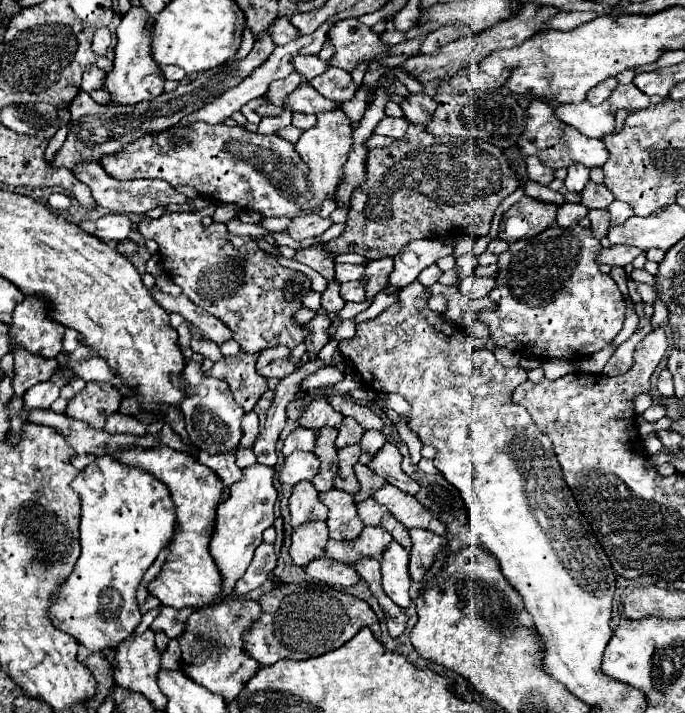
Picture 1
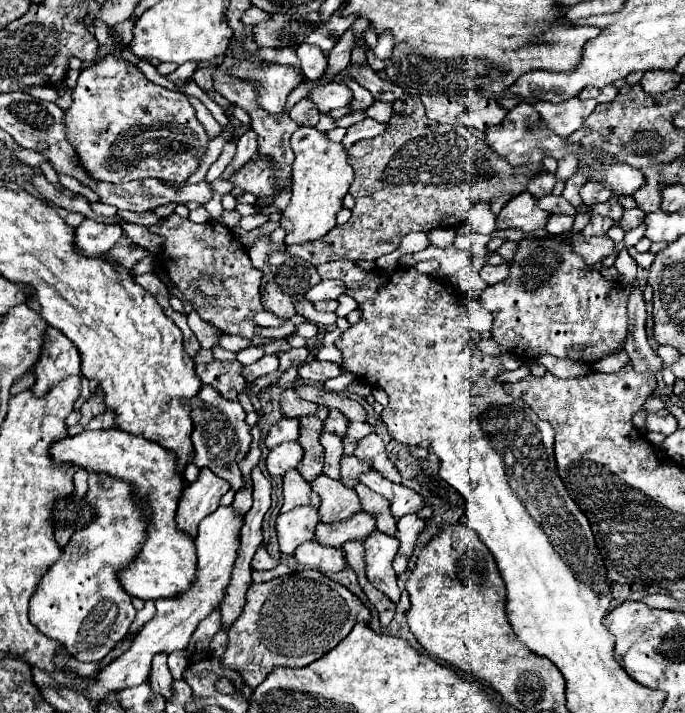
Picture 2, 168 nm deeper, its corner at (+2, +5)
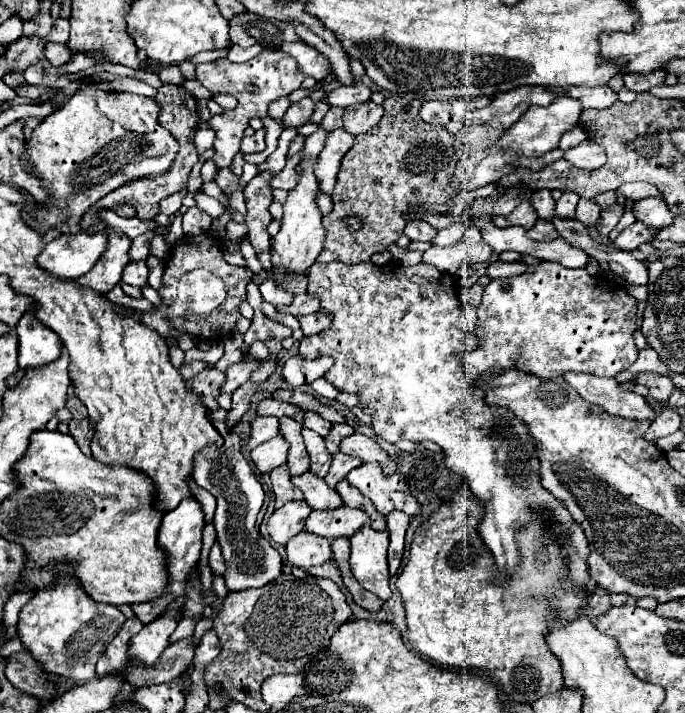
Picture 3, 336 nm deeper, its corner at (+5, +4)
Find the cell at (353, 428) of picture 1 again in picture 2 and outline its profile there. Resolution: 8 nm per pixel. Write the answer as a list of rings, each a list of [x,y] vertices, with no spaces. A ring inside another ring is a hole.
[[[331,409],[329,419],[325,421],[325,427],[323,427],[323,429],[325,429],[327,433],[333,433],[333,435],[343,437],[343,435],[347,433],[347,425],[349,425],[349,421],[343,417],[343,413],[339,413],[339,411]]]

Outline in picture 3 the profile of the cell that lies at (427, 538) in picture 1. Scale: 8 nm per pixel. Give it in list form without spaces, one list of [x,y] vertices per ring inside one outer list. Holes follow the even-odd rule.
[[[392,510],[390,514],[386,514],[386,530],[390,534],[390,548],[388,548],[388,564],[390,564],[390,574],[394,576],[398,572],[398,566],[402,562],[402,554],[404,554],[404,536],[406,536],[406,528],[410,524],[410,516],[398,510]]]

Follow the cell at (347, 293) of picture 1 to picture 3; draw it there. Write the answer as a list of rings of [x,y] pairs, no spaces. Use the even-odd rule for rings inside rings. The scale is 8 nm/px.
[[[296,294],[290,306],[278,306],[278,312],[284,314],[292,314],[292,316],[304,316],[304,314],[312,314],[316,312],[320,306],[320,302],[316,298],[310,298],[308,294]]]

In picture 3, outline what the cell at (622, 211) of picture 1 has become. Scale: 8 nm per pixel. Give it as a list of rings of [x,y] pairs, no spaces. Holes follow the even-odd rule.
[[[634,222],[632,226],[624,228],[618,238],[614,240],[614,246],[620,250],[636,250],[640,244],[650,242],[654,236],[658,234],[658,230],[648,230],[648,226],[644,226],[642,222]]]

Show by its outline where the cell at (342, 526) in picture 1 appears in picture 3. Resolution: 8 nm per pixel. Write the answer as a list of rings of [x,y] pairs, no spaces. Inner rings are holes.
[[[312,472],[292,476],[292,484],[302,490],[306,504],[312,510],[334,510],[334,508],[342,506],[342,498],[338,496],[338,492],[334,488],[330,488],[324,482],[324,478],[316,476]]]

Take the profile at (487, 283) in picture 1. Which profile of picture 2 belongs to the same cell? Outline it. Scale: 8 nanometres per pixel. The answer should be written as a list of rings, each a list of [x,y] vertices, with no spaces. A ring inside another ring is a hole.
[[[503,263],[503,265],[497,265],[497,267],[485,265],[479,275],[481,275],[481,279],[483,279],[487,285],[493,285],[493,283],[503,281],[503,279],[507,277],[507,273],[509,273],[509,263]]]

